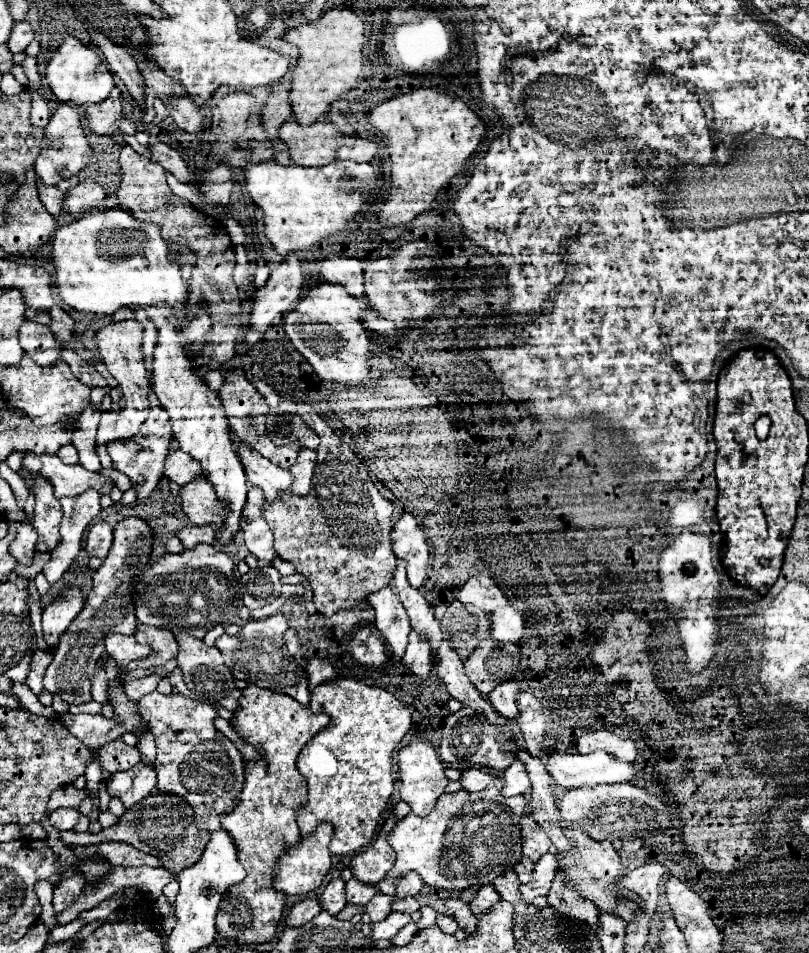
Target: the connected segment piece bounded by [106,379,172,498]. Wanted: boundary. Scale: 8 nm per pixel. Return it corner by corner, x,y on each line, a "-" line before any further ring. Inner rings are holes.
151,379
150,383
152,384
152,390
148,395
148,399
149,401
152,401
152,406
154,407
150,407
149,415
144,421
139,433
136,434
136,436
132,436
132,438
126,438
126,440
114,440
114,442
106,444
106,450
108,450
108,454
110,454
112,462
114,462
114,468
116,468
116,470
120,470
122,474
126,474
126,476
132,480
134,488
138,490
138,498
146,498
146,496
150,496
150,492
152,492
152,490
156,488
156,484
160,482
162,472
164,472
164,460
166,460
166,456
168,456
168,447
172,439
170,417
168,416
167,412
158,404
158,398
153,391
153,383

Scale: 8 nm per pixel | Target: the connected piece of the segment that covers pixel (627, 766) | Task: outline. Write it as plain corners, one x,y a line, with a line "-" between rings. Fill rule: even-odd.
604,750
590,754
550,754
546,770
564,788
632,784
636,780
636,762
620,760

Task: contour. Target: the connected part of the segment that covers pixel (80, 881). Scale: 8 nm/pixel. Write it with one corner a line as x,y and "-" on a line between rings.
76,872
72,878
60,882
54,888
54,900
52,900
56,912
64,912
66,908
70,908
76,902
76,898
82,894
84,884
86,884
86,880
80,872

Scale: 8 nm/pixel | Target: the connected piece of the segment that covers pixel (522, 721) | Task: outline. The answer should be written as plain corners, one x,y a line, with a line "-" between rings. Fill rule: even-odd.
520,692
518,694
518,708
520,708
518,724
520,724
522,736
526,740
526,748
532,756
542,756
544,754
548,710
530,692

